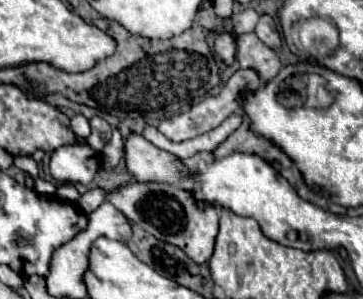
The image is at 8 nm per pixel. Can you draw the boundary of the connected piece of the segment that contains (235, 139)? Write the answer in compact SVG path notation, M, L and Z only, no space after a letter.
M246 121L246 125L242 123L242 129L236 129L222 145L218 145L218 149L214 149L214 155L216 157L224 157L232 151L244 151L244 153L256 153L260 157L264 157L266 161L280 161L284 167L292 167L294 161L270 139L262 137L262 135L256 135L252 129L250 129L250 123Z

